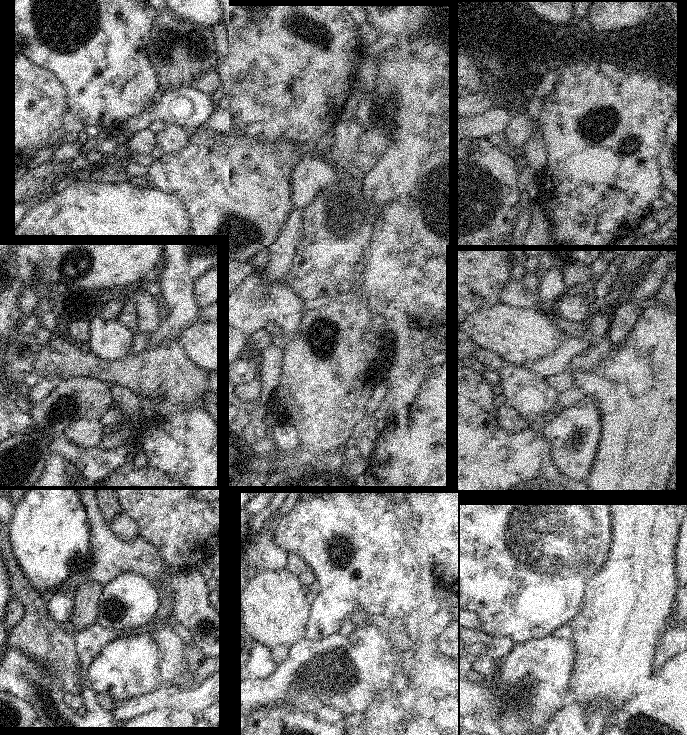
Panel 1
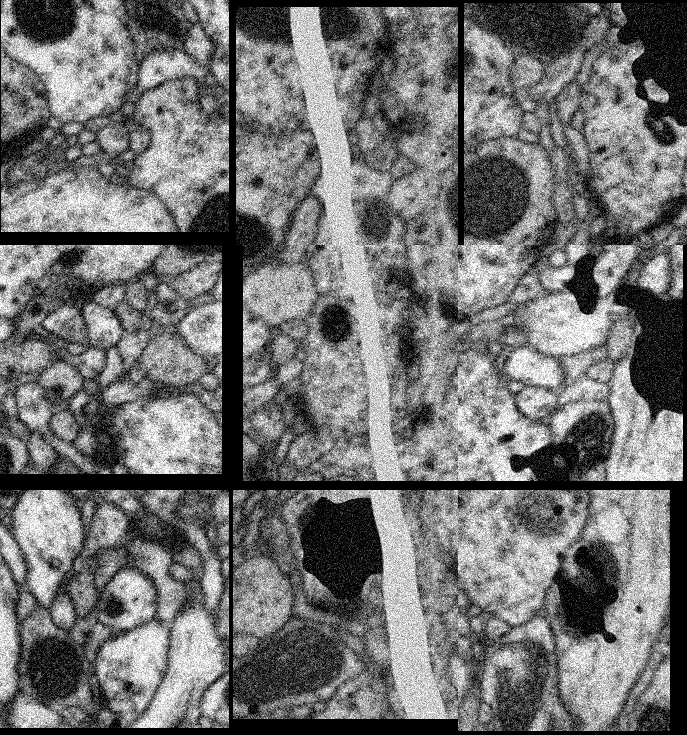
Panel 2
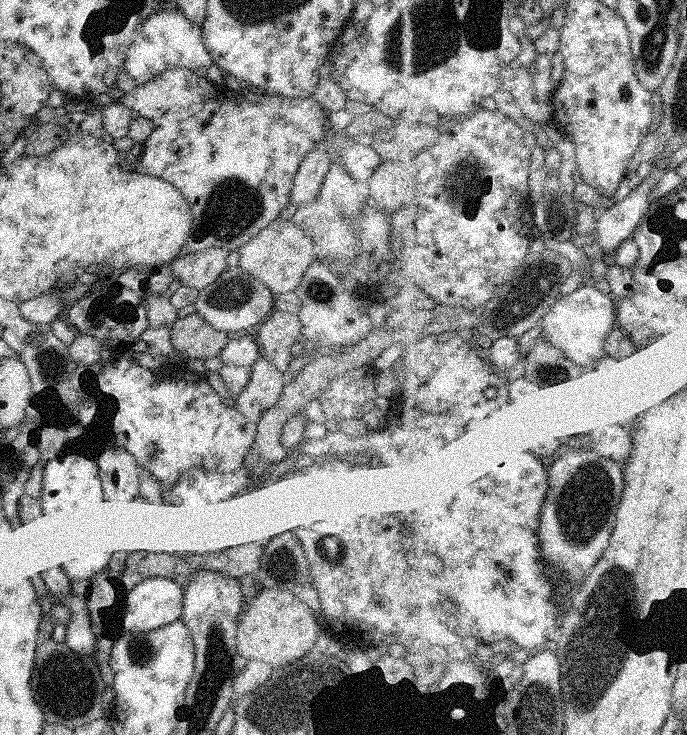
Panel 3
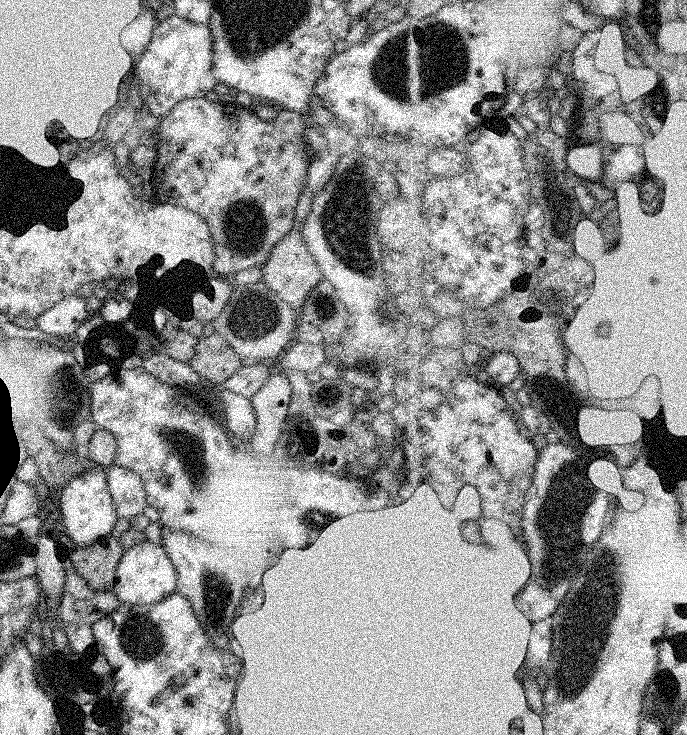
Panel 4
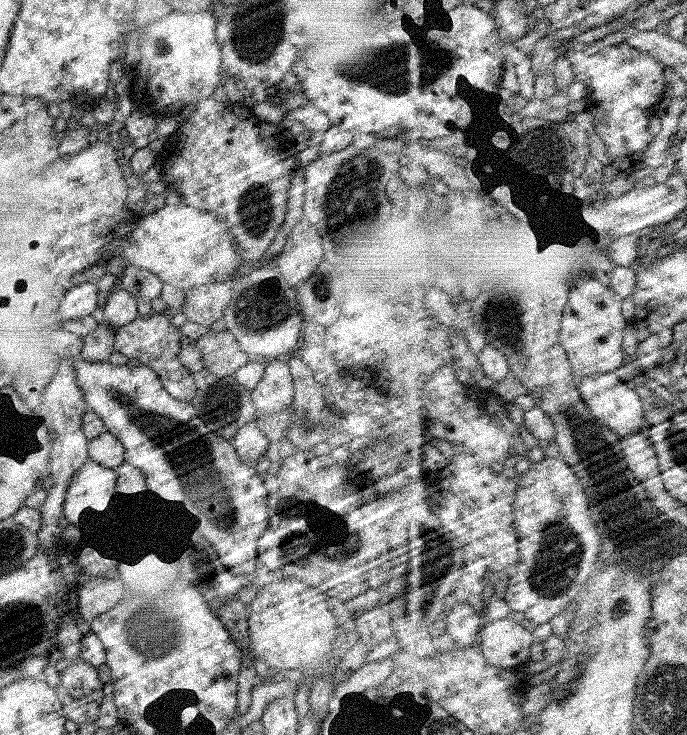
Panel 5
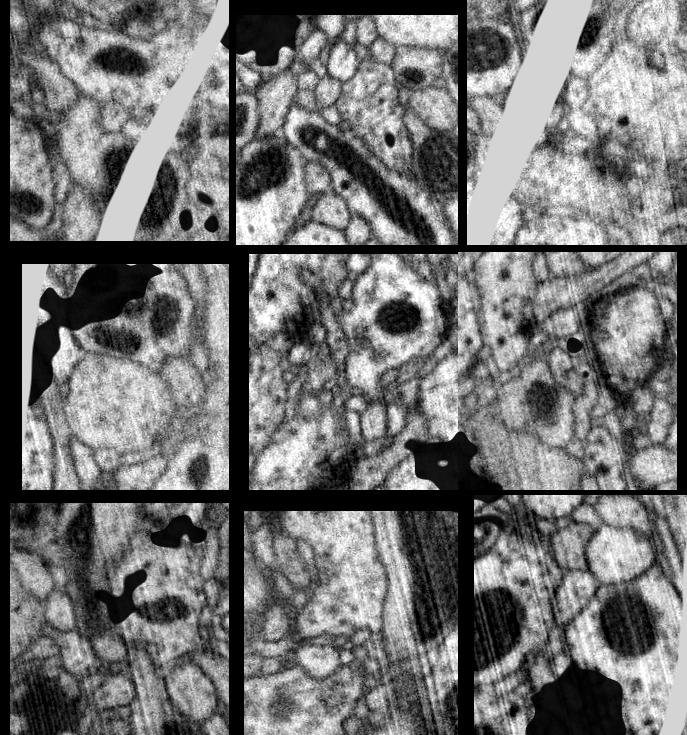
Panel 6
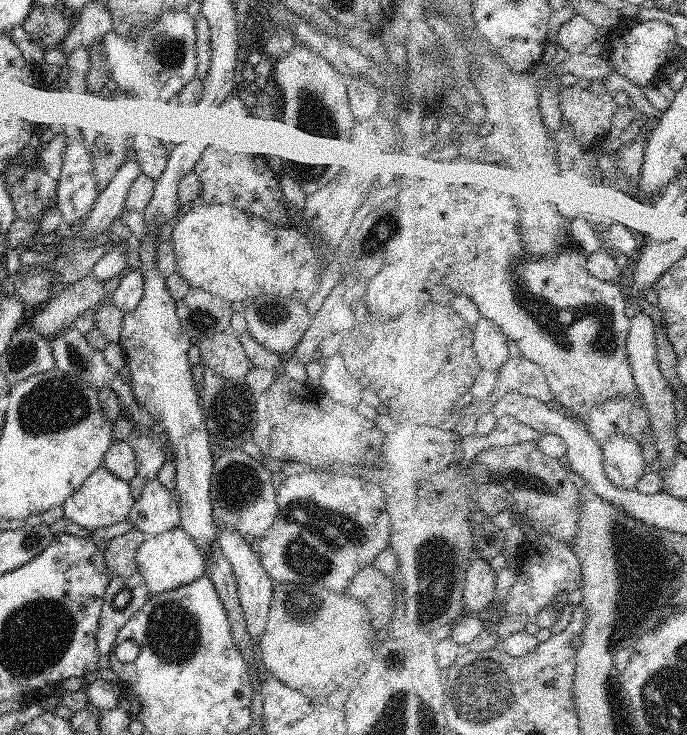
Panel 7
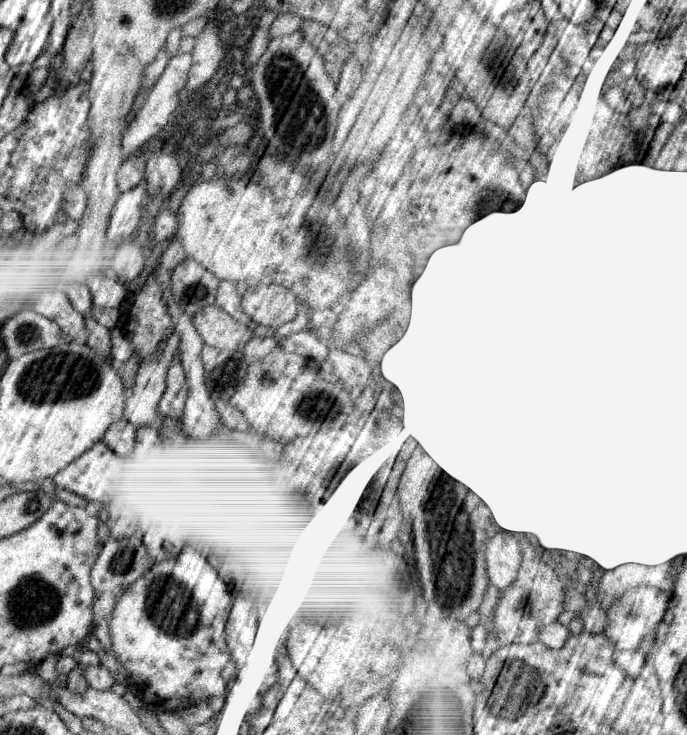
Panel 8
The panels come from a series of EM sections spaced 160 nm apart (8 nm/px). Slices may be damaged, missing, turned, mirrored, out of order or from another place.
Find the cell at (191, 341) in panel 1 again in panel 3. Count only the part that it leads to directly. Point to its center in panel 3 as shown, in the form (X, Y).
(234, 301)

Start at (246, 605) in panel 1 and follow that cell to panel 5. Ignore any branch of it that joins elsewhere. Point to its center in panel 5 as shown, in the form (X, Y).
(289, 624)

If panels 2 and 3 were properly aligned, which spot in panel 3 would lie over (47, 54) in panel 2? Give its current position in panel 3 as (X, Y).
(45, 37)

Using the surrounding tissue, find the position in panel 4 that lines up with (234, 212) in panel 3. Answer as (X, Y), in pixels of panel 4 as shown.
(242, 240)

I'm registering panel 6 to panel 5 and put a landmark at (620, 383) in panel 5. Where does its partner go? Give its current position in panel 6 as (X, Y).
(193, 648)

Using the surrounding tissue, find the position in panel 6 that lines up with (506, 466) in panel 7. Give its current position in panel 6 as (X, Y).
(81, 716)

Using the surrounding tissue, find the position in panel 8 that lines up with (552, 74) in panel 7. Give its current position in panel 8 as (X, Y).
(540, 85)

